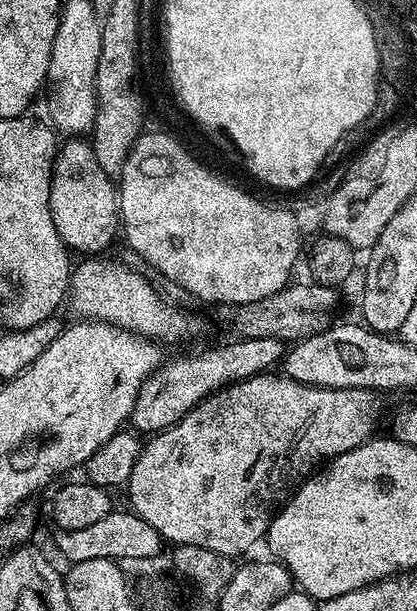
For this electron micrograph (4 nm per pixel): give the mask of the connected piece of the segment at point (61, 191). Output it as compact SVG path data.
M89 141L61 143L54 159L54 169L50 175L50 211L52 224L56 224L56 232L66 241L71 251L79 250L82 256L98 256L109 248L114 240L114 233L120 230L118 212L118 191L111 175L104 172L94 155L94 147Z

